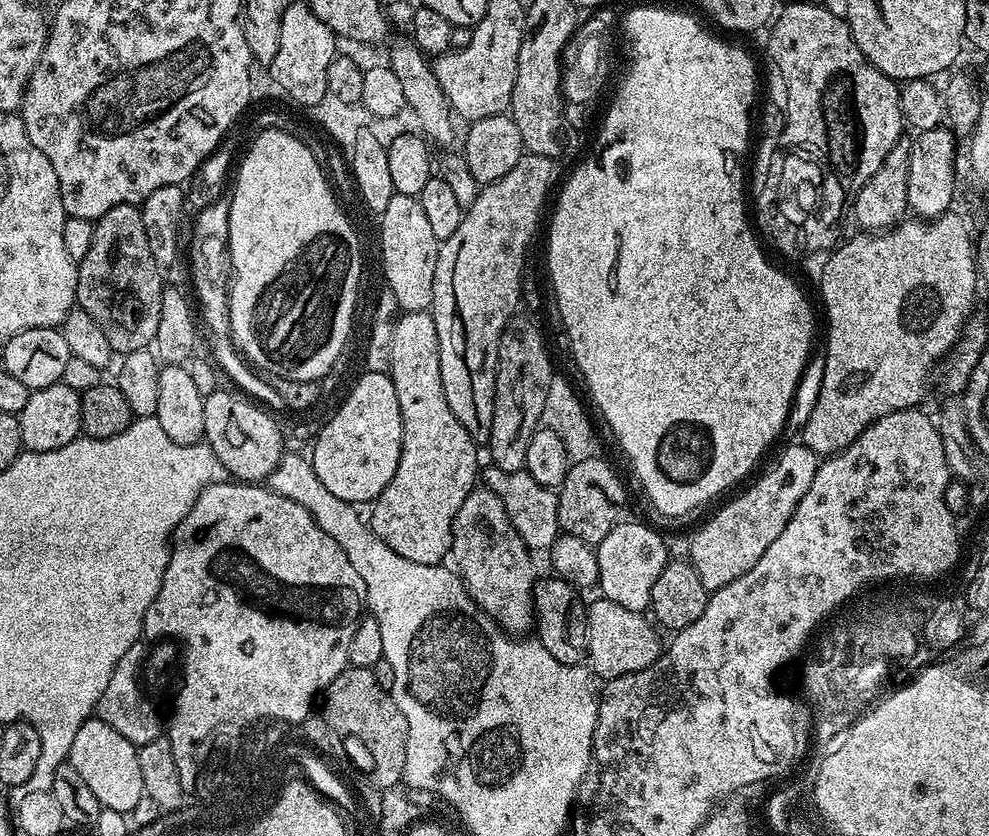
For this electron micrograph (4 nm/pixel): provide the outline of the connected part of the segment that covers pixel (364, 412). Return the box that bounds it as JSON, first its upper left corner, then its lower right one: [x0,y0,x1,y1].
[311,371,402,506]

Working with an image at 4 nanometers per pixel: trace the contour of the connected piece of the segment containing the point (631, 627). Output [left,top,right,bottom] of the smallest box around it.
[586,598,662,682]

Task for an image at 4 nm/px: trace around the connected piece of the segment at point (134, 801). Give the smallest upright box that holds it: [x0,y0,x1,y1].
[67,718,145,814]

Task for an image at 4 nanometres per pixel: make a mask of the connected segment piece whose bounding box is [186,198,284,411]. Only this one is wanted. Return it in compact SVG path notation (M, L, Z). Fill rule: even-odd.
M219 198L205 203L204 209L199 209L195 213L195 217L200 219L200 224L193 220L190 224L190 230L196 234L196 248L187 245L186 272L188 276L196 272L196 285L191 287L191 291L194 293L194 300L196 296L197 301L195 300L195 303L198 305L199 319L202 321L203 327L205 324L209 334L212 335L212 341L209 342L208 348L212 351L213 357L211 356L211 359L214 361L215 367L227 379L235 382L239 391L266 405L271 411L281 411L284 408L282 397L268 384L265 377L254 371L253 365L234 347L232 327L230 326L230 310L228 309L228 290L230 287L228 206L229 201L227 199Z

